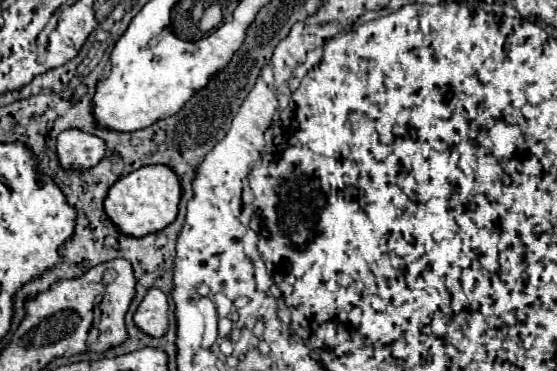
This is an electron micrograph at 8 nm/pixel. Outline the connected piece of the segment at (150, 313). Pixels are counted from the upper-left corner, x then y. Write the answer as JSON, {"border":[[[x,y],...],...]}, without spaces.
{"border":[[[148,289],[146,297],[138,305],[134,313],[136,327],[150,335],[150,337],[162,337],[168,329],[168,301],[166,295],[160,289]]]}

